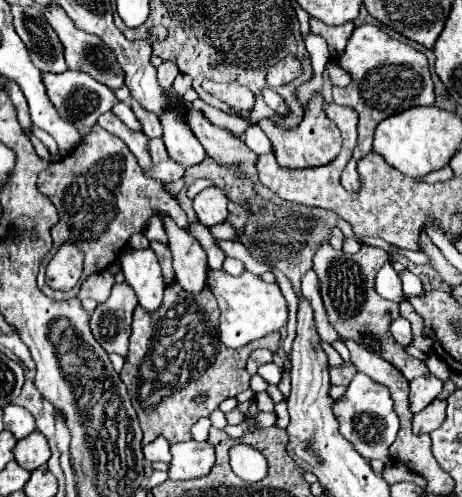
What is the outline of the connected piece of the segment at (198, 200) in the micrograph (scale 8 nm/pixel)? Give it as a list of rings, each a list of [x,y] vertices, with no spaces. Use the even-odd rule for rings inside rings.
[[[210,186],[206,190],[202,190],[200,194],[196,194],[194,198],[194,212],[196,212],[196,218],[200,220],[200,224],[204,224],[206,228],[214,226],[214,224],[220,224],[226,220],[228,216],[228,210],[226,210],[226,196]]]

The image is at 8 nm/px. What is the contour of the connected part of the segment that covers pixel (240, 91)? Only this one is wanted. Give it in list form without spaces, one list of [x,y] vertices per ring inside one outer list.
[[[204,82],[202,86],[206,92],[210,92],[212,96],[220,98],[226,104],[230,104],[236,110],[250,110],[254,106],[254,94],[246,86],[240,86],[236,82],[232,82],[232,84]]]

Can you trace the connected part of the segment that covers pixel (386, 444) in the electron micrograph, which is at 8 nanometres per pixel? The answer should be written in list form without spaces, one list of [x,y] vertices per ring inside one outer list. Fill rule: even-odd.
[[[356,374],[352,378],[352,382],[346,386],[346,392],[342,398],[338,398],[332,406],[332,412],[340,424],[340,434],[356,448],[356,452],[364,458],[364,460],[384,460],[390,462],[390,454],[388,448],[392,446],[392,442],[396,440],[398,428],[400,428],[400,420],[394,412],[394,404],[392,398],[388,396],[388,390],[380,384],[376,384],[374,380],[370,380],[364,374]]]

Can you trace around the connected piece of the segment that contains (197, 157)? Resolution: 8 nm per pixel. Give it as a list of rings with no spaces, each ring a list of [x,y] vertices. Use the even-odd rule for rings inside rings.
[[[164,116],[162,128],[164,128],[164,144],[166,144],[166,152],[172,160],[176,160],[178,164],[182,164],[184,168],[196,166],[206,158],[206,152],[202,148],[202,144],[196,140],[196,136],[192,136],[192,132],[188,132],[188,128],[184,128],[184,124],[180,124],[180,120],[174,120],[176,116]]]

